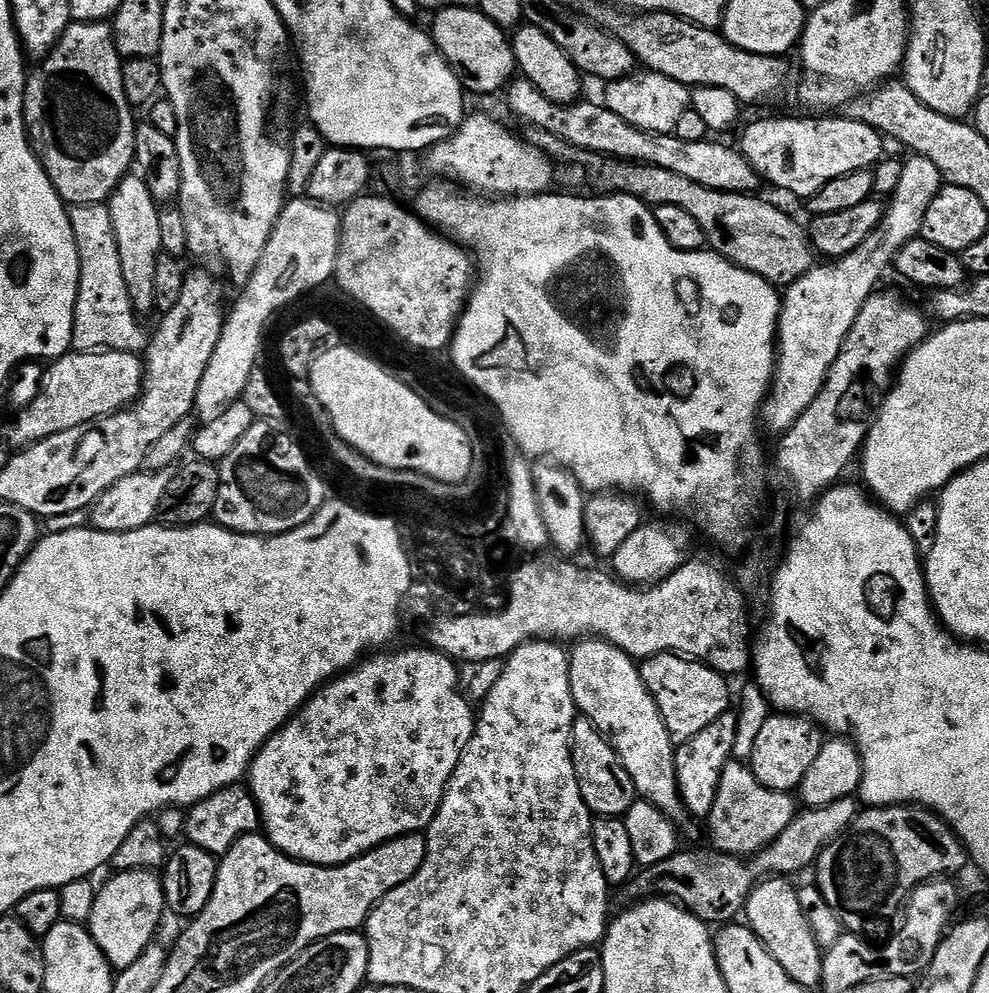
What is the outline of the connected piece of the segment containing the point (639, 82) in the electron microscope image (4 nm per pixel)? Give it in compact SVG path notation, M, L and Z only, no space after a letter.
M637 70L631 76L611 81L602 96L602 102L618 118L630 122L630 126L638 126L638 130L646 130L654 134L673 134L678 121L686 110L692 107L692 89L682 82L674 82L674 78L666 78L666 74L658 74L647 70Z

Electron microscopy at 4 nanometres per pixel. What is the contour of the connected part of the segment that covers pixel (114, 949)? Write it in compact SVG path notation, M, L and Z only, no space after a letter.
M130 870L116 872L103 885L99 885L96 901L86 927L94 942L101 948L113 969L134 966L142 954L157 939L156 927L166 916L164 885L156 872Z

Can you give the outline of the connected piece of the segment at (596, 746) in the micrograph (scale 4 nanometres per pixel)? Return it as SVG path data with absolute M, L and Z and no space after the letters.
M578 718L572 727L572 761L578 778L578 790L582 790L586 806L597 817L623 817L637 801L636 787L630 774L626 774L626 766L622 766L618 754L608 743L608 737L586 718Z

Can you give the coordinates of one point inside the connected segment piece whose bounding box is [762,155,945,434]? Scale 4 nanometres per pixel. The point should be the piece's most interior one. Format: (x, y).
(817, 310)

